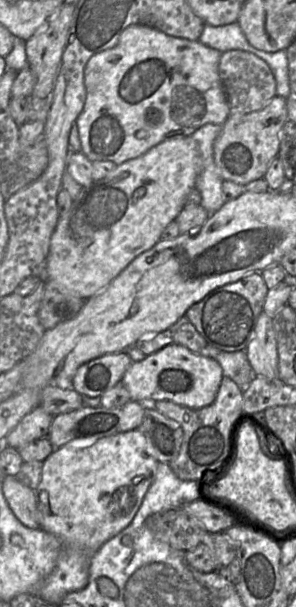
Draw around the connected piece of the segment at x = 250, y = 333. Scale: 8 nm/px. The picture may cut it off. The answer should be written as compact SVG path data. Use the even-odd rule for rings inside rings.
M254 272L236 282L217 288L192 305L185 316L212 347L224 352L245 350L254 337L256 322L264 309L268 292L269 288L261 272Z

